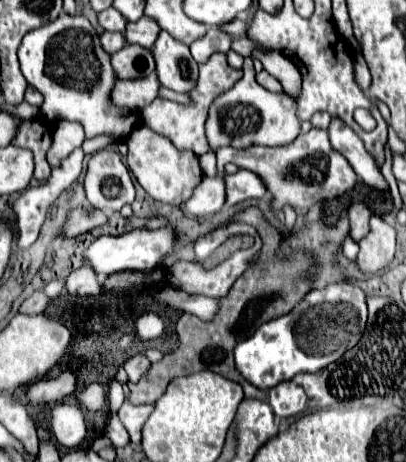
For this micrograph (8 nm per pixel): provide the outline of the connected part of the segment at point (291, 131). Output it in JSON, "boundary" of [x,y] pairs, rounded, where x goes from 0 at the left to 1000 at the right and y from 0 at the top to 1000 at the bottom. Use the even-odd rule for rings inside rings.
{"boundary":[[[618,123],[601,126],[596,171],[517,232],[507,262],[507,292],[522,327],[547,314],[611,318],[611,314],[700,314],[734,297],[739,262],[729,253],[729,219],[704,201],[670,201],[635,184]]]}

